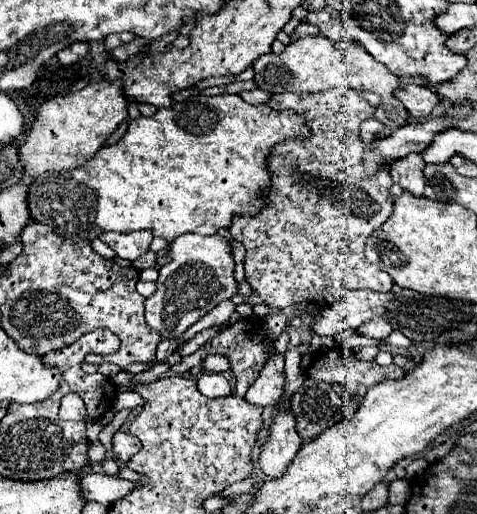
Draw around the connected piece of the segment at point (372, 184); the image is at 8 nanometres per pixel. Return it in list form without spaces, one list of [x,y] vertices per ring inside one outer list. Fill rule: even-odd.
[[[334,88],[318,94],[292,94],[282,92],[274,94],[268,100],[268,106],[294,110],[306,118],[306,126],[310,128],[310,136],[302,140],[282,140],[270,150],[266,160],[270,172],[270,190],[266,196],[268,206],[264,206],[254,216],[234,216],[232,226],[228,228],[232,238],[242,242],[246,248],[246,280],[254,292],[262,298],[262,302],[274,310],[284,310],[296,304],[324,302],[324,306],[340,300],[348,290],[376,290],[390,292],[392,278],[370,264],[364,256],[366,238],[382,226],[392,214],[392,194],[390,194],[390,170],[378,168],[374,176],[366,176],[362,164],[362,152],[372,148],[372,142],[364,142],[360,138],[360,122],[366,118],[374,118],[376,108],[362,98],[362,94],[354,88],[346,92]]]

